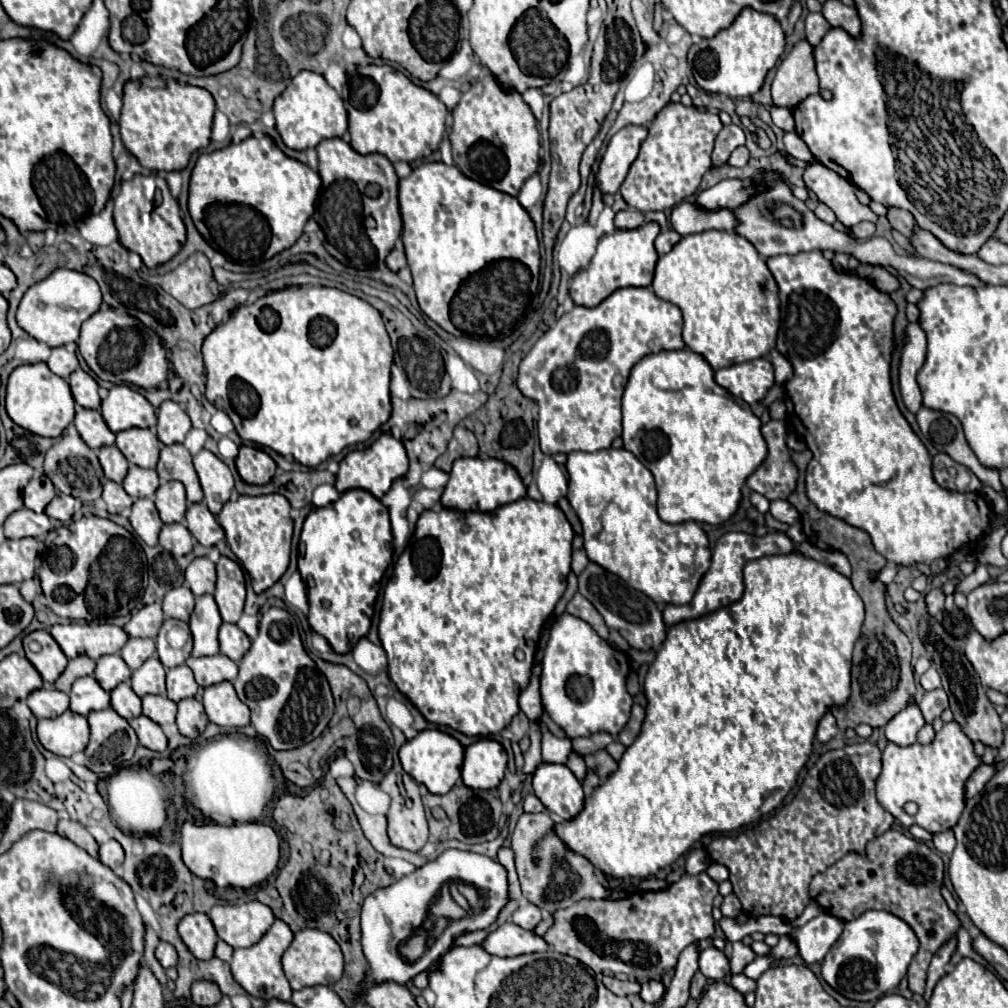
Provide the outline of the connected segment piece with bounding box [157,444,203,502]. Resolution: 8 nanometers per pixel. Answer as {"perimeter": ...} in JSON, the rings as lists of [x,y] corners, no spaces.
{"perimeter":[[[171,444],[161,448],[157,474],[161,480],[179,480],[187,490],[189,502],[203,500],[203,490],[199,486],[199,478],[191,462],[191,454],[183,444]]]}

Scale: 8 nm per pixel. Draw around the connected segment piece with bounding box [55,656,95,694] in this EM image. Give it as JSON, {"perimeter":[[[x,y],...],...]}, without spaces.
{"perimeter":[[[77,656],[75,660],[69,660],[67,668],[63,670],[63,674],[57,678],[55,688],[61,692],[69,692],[71,684],[81,678],[81,676],[91,676],[95,670],[95,660],[91,660],[89,656]]]}

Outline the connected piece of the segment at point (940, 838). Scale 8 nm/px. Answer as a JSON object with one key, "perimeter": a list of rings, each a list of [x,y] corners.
{"perimeter":[[[952,829],[933,835],[932,841],[935,848],[941,853],[951,854],[956,846]]]}

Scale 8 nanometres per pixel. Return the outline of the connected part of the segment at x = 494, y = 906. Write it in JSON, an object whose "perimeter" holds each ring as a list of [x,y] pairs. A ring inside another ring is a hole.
{"perimeter":[[[445,850],[437,860],[427,862],[423,868],[417,868],[413,874],[397,880],[395,884],[391,884],[391,888],[381,888],[365,898],[363,910],[361,910],[361,930],[363,930],[361,944],[363,944],[365,958],[369,962],[369,976],[373,976],[375,982],[393,980],[399,984],[407,984],[413,976],[423,972],[435,958],[439,958],[451,946],[453,938],[467,932],[489,928],[497,920],[497,916],[501,914],[507,902],[509,902],[509,880],[507,880],[505,866],[501,866],[497,860],[489,856],[461,852],[461,850]],[[451,880],[473,884],[477,890],[485,892],[483,912],[465,916],[461,920],[451,920],[449,926],[443,930],[443,934],[435,938],[433,944],[417,960],[409,962],[399,952],[399,944],[407,942],[423,926],[433,898],[437,898],[437,894],[441,892],[441,886]]]}

